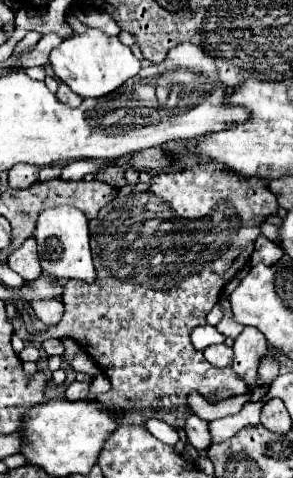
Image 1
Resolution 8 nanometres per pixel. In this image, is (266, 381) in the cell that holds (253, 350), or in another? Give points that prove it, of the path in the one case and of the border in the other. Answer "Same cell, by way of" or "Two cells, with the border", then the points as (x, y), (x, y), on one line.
Two cells, with the border (257, 386), (256, 379), (258, 376), (259, 364), (261, 363), (261, 360), (267, 355), (269, 348)

